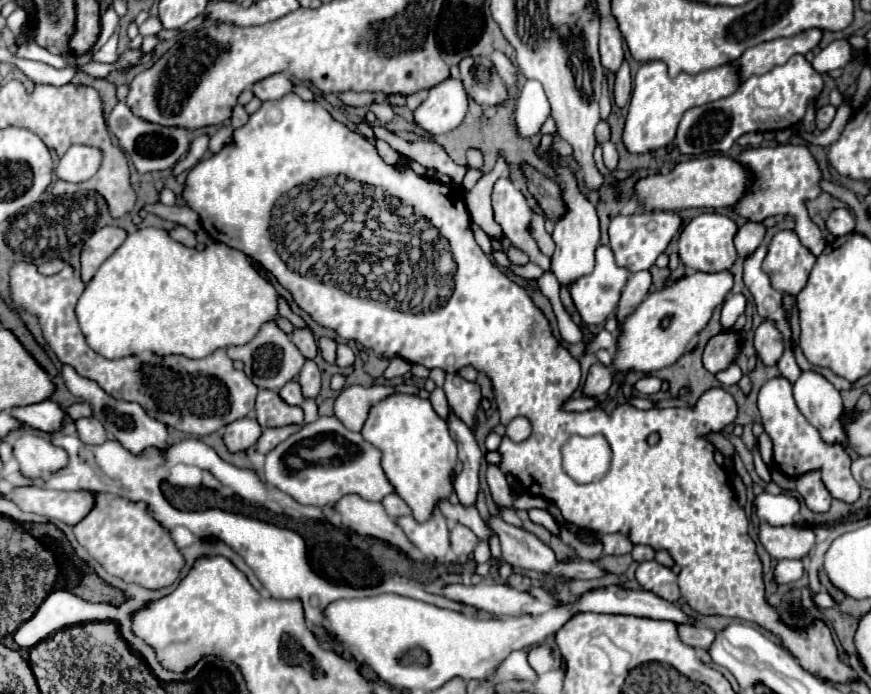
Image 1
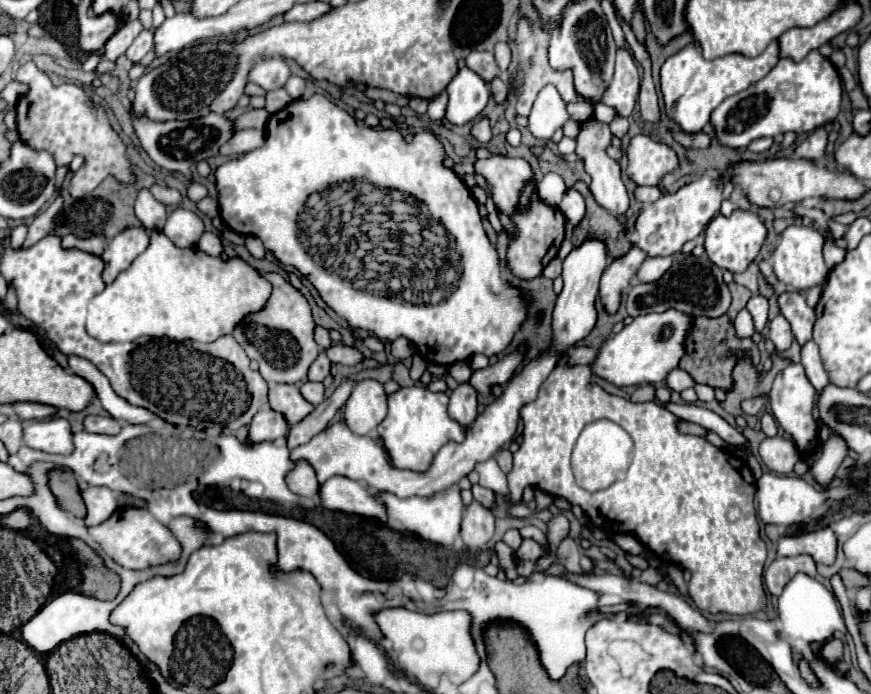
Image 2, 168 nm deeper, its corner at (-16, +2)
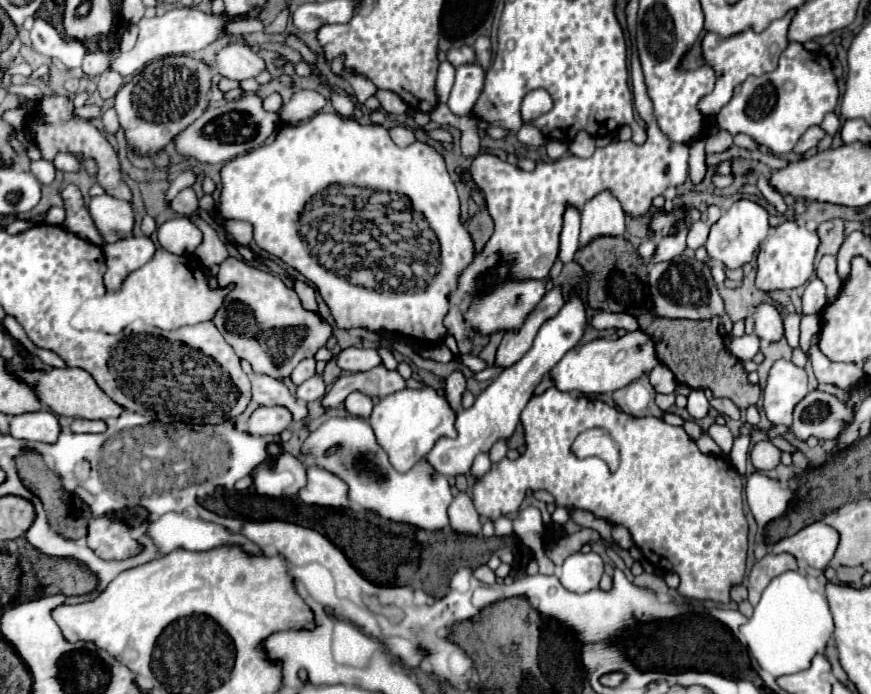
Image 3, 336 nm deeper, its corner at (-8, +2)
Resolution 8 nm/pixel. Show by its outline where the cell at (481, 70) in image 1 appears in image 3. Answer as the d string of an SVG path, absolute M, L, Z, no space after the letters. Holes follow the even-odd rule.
M460 46L460 48L450 48L446 52L446 58L456 68L456 66L462 66L462 64L474 62L476 60L476 54L474 54L474 50L470 46Z

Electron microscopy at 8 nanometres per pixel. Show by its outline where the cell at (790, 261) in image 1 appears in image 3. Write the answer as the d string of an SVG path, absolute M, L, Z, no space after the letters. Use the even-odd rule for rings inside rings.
M784 222L772 230L766 242L760 246L758 252L758 274L756 274L756 288L762 292L772 290L790 290L806 284L814 272L814 258L818 250L818 234L808 232L798 222Z

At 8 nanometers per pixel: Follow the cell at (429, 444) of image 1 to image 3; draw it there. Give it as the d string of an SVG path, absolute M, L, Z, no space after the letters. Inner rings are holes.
M422 386L418 390L404 388L400 392L394 392L386 398L382 398L370 416L370 426L376 432L376 438L380 438L380 446L388 450L390 462L398 472L408 472L420 458L424 458L436 444L436 440L448 436L456 436L456 412L448 404L444 396L440 396L434 388Z

